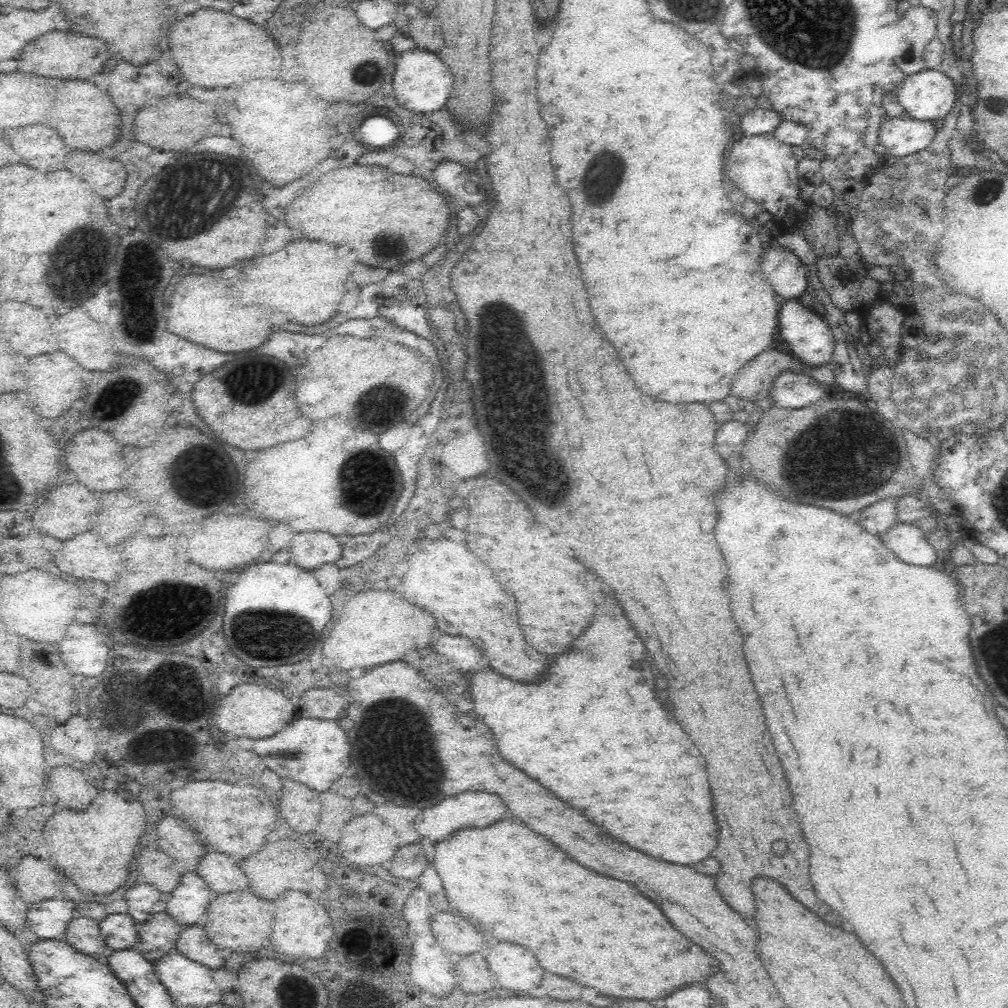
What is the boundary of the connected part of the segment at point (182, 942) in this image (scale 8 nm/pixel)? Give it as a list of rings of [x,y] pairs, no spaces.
[[[202,922],[182,929],[177,941],[175,951],[181,953],[190,961],[206,965],[210,970],[223,968],[225,960],[218,956],[215,944],[208,938]]]

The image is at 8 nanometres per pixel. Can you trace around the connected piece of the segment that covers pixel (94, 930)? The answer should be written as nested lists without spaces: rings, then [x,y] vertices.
[[[72,919],[67,924],[63,939],[72,949],[92,958],[107,950],[105,938],[100,934],[99,922],[95,919]]]

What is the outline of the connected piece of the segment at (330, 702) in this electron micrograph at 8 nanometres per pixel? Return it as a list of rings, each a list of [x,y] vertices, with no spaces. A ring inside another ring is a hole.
[[[314,686],[300,700],[300,714],[306,718],[320,718],[320,720],[334,720],[344,708],[344,700],[326,690],[330,686]]]

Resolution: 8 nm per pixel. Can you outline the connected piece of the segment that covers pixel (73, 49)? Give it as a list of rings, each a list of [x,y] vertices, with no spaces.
[[[54,30],[50,34],[36,38],[34,42],[30,42],[30,46],[26,46],[26,50],[22,50],[18,58],[18,70],[42,74],[42,76],[62,76],[62,78],[86,80],[88,76],[100,72],[106,60],[108,60],[106,44],[102,44],[98,38],[86,38],[86,36],[80,38],[78,34]]]

